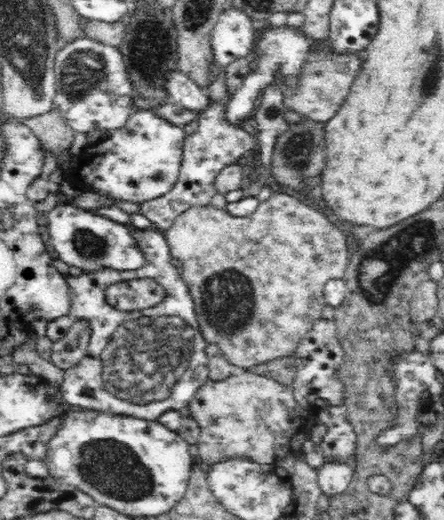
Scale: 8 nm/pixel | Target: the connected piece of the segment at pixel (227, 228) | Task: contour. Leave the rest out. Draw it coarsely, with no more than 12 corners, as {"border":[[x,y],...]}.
{"border":[[278,191],[164,232],[233,365],[295,353],[347,235]]}

